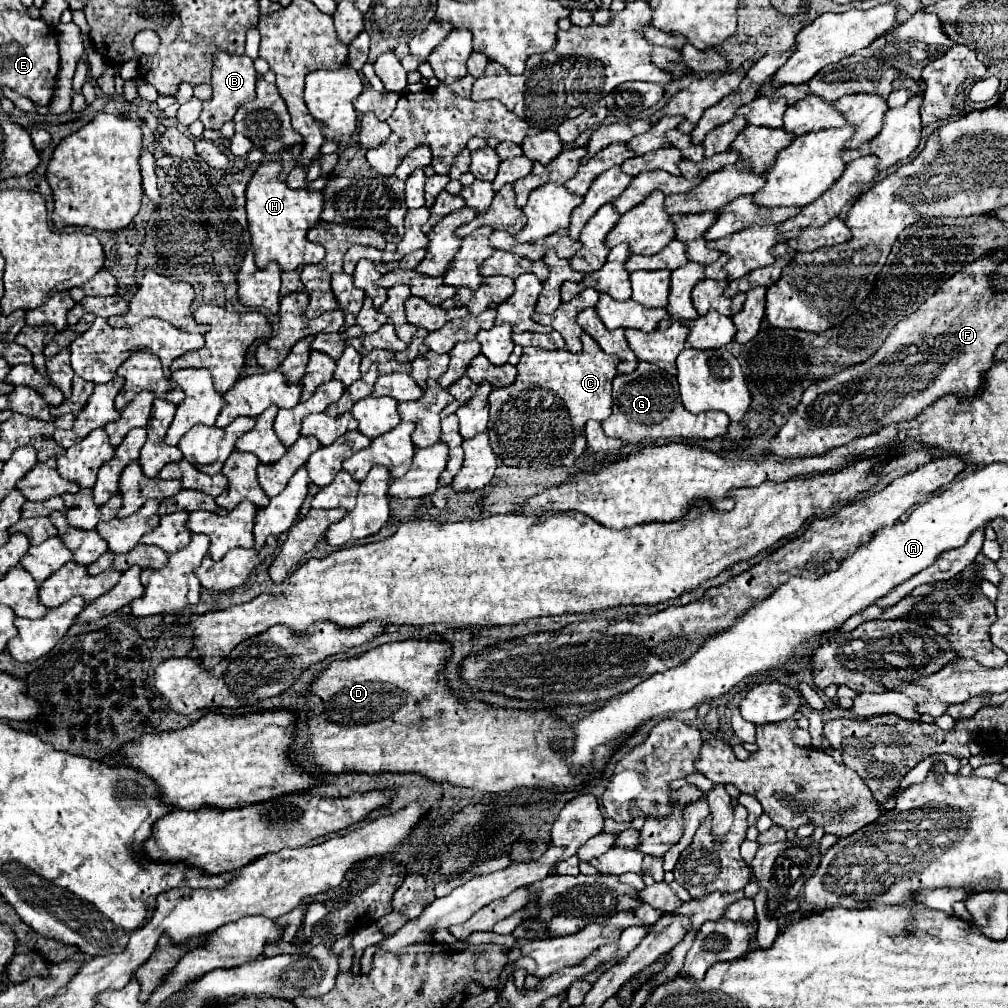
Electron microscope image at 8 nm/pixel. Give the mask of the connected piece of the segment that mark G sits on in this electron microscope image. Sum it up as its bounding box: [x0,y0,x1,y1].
[602,361,730,445]

